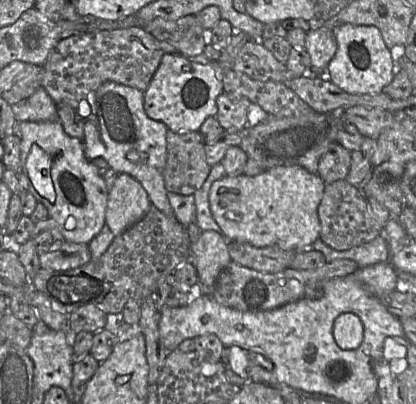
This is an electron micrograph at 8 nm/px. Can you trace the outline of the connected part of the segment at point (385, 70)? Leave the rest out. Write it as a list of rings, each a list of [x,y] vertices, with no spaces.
[[[346,24],[333,30],[337,50],[328,63],[326,77],[334,85],[349,94],[376,95],[392,82],[397,70],[391,51],[386,46],[381,32],[375,26]]]

